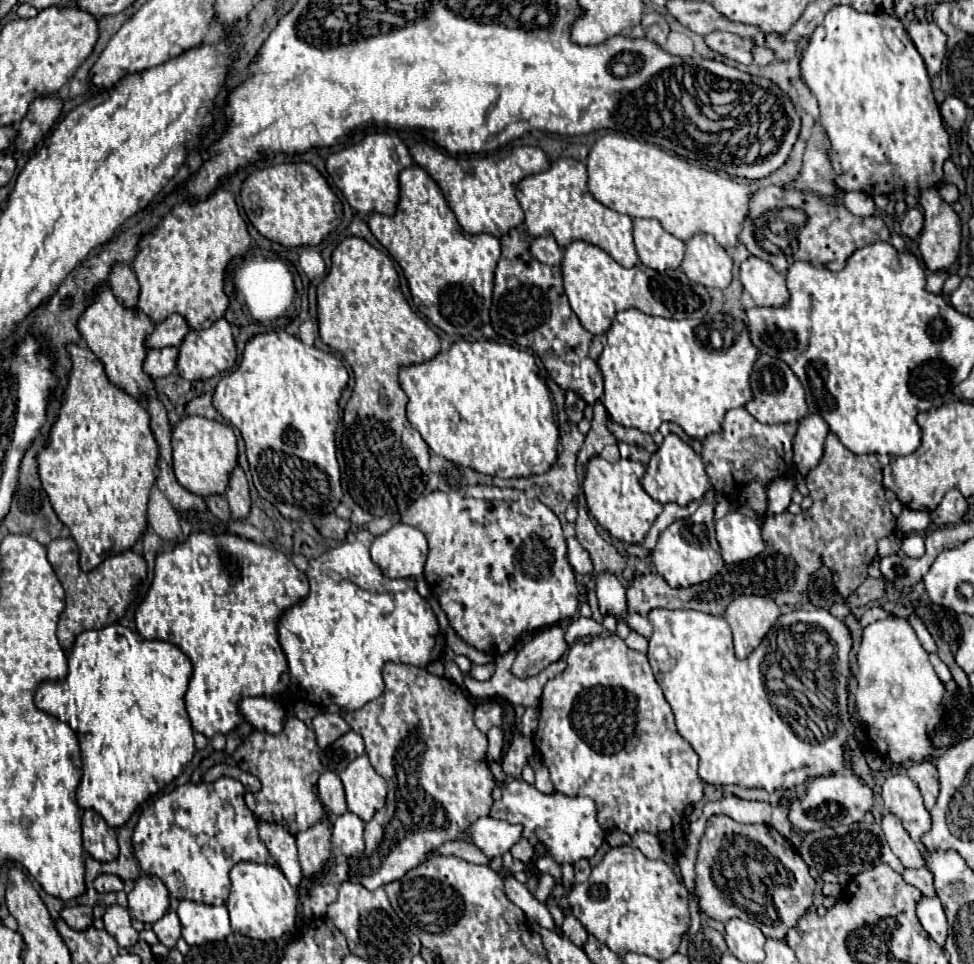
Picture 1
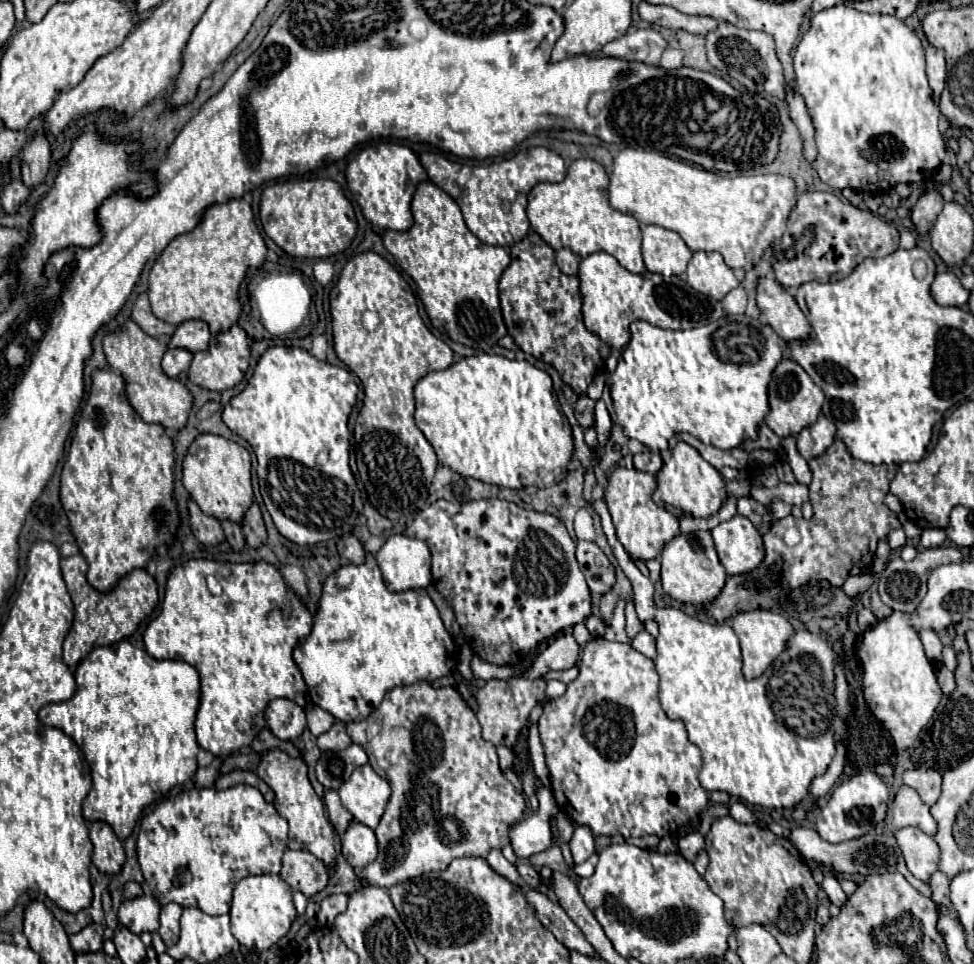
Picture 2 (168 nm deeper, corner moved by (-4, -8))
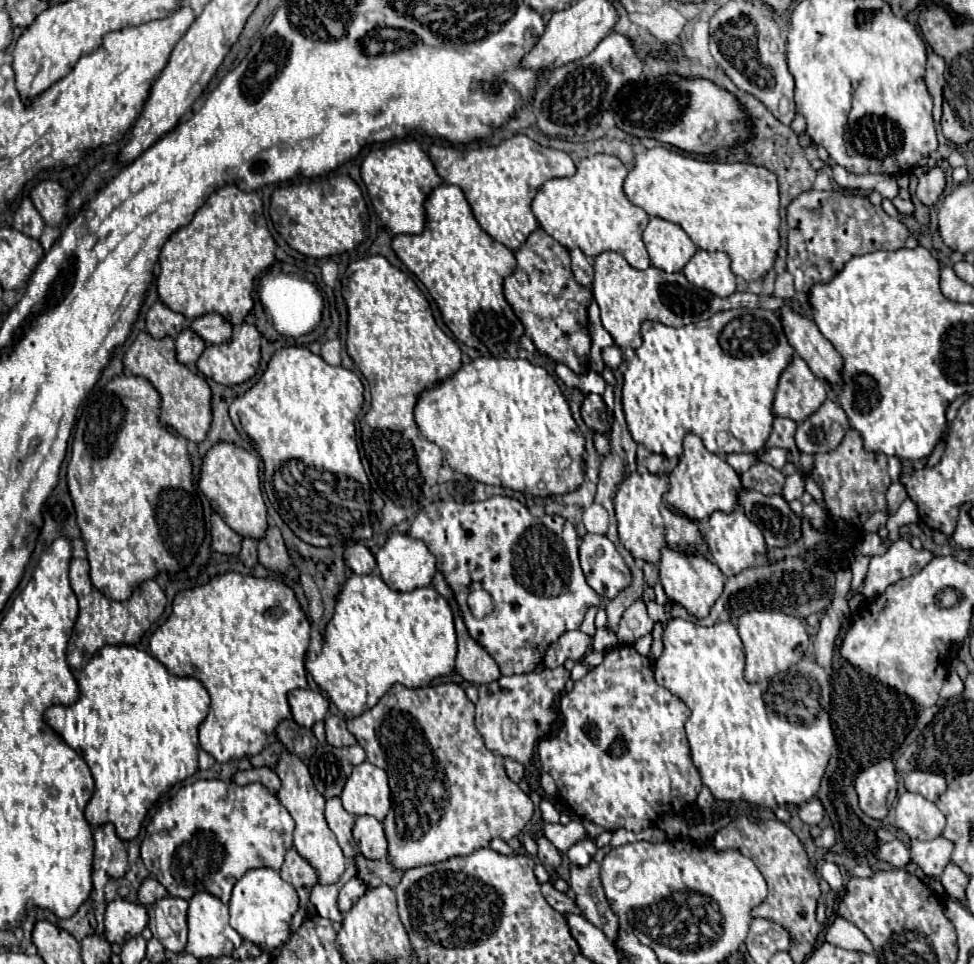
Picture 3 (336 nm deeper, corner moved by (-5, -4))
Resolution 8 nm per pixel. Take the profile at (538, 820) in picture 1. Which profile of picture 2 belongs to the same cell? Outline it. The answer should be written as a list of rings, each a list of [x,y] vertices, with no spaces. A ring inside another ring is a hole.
[[[581,825],[575,827],[575,833],[573,833],[569,845],[571,845],[571,853],[573,853],[573,863],[575,865],[587,861],[595,853],[593,835],[591,835],[591,831],[587,827],[581,827]]]

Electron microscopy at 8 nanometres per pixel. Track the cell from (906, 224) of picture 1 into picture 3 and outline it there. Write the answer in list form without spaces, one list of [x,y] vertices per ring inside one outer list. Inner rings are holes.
[[[936,165],[932,167],[930,171],[926,171],[920,181],[918,181],[918,187],[916,187],[916,197],[920,199],[922,205],[928,205],[928,207],[934,207],[936,201],[940,199],[942,191],[944,191],[944,173],[942,169]]]

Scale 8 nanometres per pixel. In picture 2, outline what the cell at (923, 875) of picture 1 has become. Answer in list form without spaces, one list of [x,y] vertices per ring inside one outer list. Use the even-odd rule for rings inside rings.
[[[935,871],[929,879],[929,885],[933,887],[933,901],[951,907],[951,899],[949,899],[949,877],[941,871]]]

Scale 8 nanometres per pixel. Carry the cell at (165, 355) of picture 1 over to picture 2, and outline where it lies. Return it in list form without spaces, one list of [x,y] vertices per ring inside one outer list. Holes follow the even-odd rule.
[[[181,347],[167,349],[167,353],[163,355],[163,371],[169,377],[179,377],[189,369],[191,359],[193,359],[193,353],[187,349],[181,349]]]

